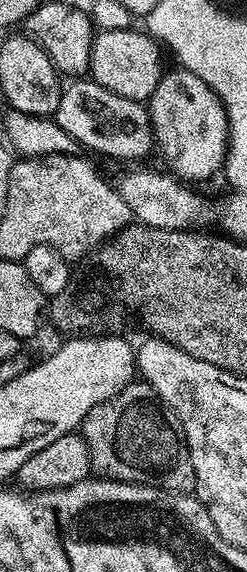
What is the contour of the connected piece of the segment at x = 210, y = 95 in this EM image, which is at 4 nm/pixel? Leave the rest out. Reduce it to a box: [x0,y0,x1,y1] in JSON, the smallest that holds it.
[147,66,229,181]

